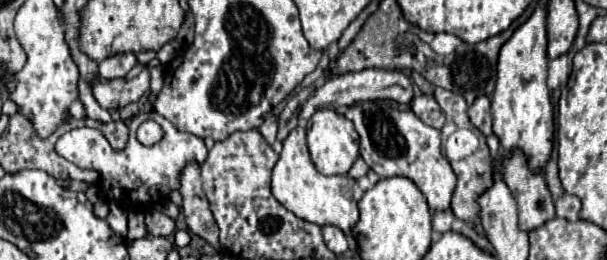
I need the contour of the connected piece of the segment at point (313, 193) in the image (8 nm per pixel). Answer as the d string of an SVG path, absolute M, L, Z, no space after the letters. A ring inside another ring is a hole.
M300 124L284 140L284 150L272 172L272 194L300 220L318 226L332 224L338 226L346 236L352 236L352 230L358 222L358 200L364 196L364 190L350 176L322 176L316 170L306 146L306 128Z

